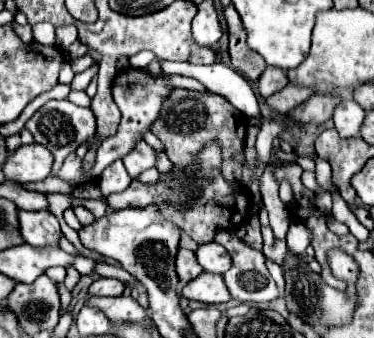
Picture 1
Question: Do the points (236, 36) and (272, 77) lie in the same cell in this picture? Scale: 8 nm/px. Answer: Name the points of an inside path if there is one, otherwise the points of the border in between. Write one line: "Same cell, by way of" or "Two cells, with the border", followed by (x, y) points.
Two cells, with the border (254, 84), (258, 82), (259, 77), (261, 77), (263, 71), (265, 71), (265, 69), (268, 66)

